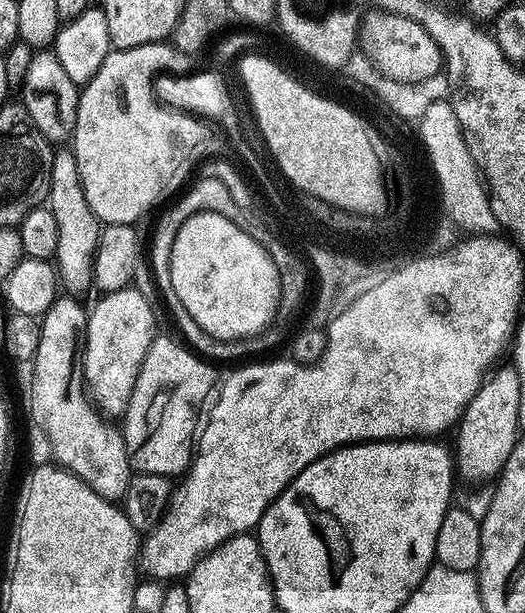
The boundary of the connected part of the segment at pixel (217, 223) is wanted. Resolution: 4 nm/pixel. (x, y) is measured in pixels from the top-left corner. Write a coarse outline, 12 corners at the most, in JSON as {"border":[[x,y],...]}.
{"border":[[197,213],[170,282],[217,341],[278,317],[276,263],[242,226]]}

